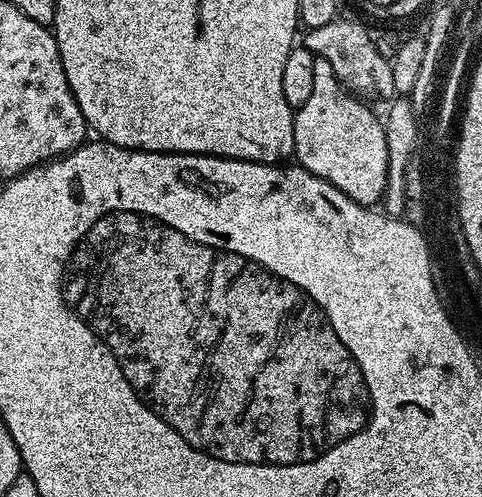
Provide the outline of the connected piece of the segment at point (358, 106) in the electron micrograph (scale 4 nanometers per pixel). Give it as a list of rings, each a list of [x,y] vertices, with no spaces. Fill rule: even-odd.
[[[317,58],[314,62],[314,94],[294,112],[294,160],[310,174],[330,182],[342,194],[354,202],[365,206],[376,206],[381,203],[384,188],[387,186],[387,150],[386,134],[381,117],[376,117],[363,99],[347,91],[331,69],[330,63]]]

